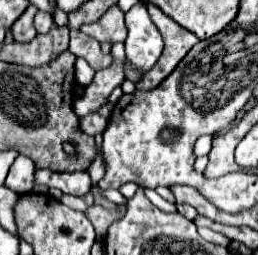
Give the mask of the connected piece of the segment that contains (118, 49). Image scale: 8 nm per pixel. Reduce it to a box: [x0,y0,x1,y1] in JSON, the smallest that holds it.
[75,43,125,117]

